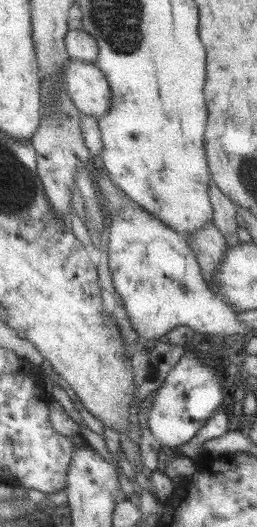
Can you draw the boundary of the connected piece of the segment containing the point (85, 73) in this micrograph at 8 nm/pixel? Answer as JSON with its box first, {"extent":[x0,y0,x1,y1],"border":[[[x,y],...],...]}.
{"extent":[69,61,114,118],"border":[[[72,61],[69,70],[69,93],[80,110],[95,116],[105,118],[114,106],[114,91],[109,76],[97,65]]]}

